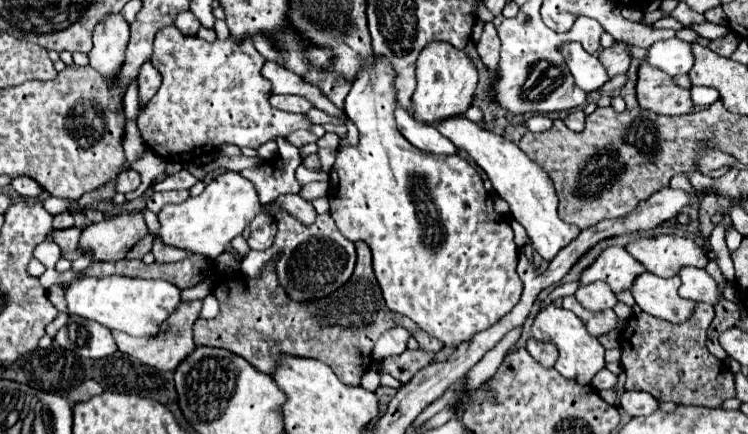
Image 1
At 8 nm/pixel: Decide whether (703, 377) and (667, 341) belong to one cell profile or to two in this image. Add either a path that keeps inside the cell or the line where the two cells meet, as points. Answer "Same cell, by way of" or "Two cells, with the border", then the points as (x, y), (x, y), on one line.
Same cell, by way of (704, 376)

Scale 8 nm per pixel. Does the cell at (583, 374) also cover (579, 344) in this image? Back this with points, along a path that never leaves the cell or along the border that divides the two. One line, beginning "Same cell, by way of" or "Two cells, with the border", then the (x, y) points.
Same cell, by way of (588, 359)

